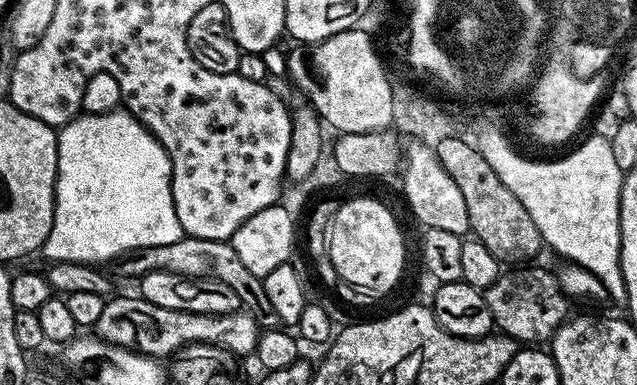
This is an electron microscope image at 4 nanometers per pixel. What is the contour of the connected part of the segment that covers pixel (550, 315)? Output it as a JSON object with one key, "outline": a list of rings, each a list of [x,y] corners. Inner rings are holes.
{"outline":[[[513,267],[513,272],[501,271],[498,279],[483,289],[484,301],[486,306],[490,306],[493,325],[503,335],[524,346],[540,346],[551,341],[561,324],[569,319],[570,300],[564,295],[555,271],[552,273],[544,268],[524,267]]]}

